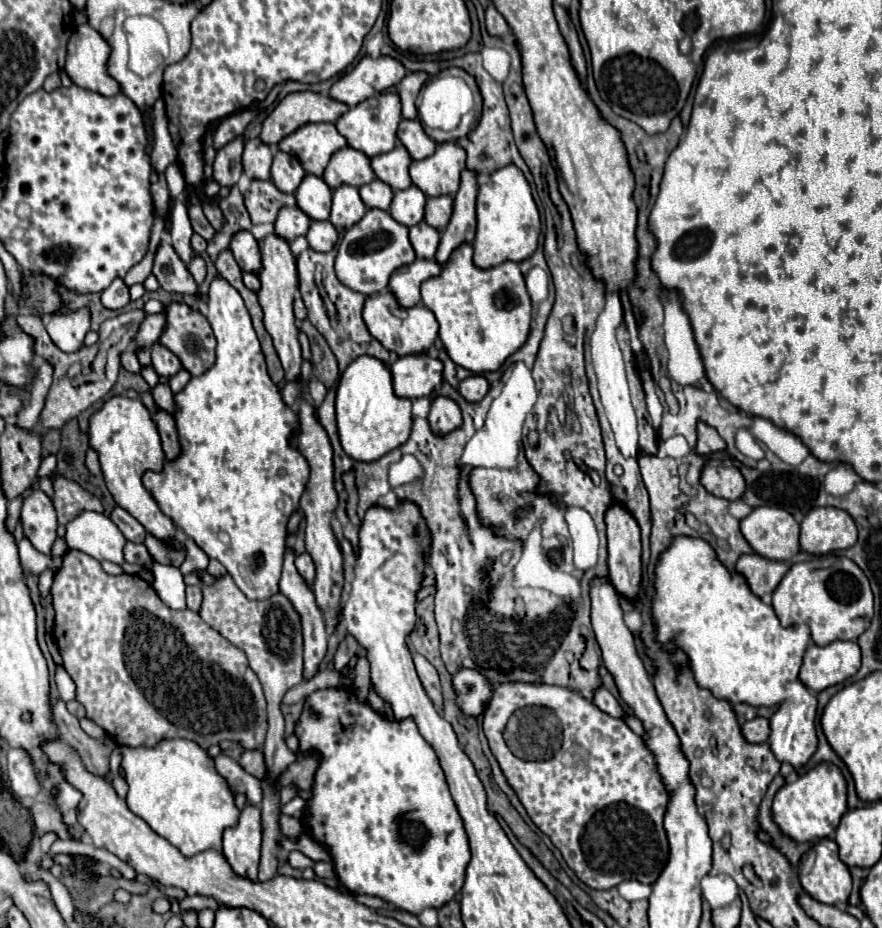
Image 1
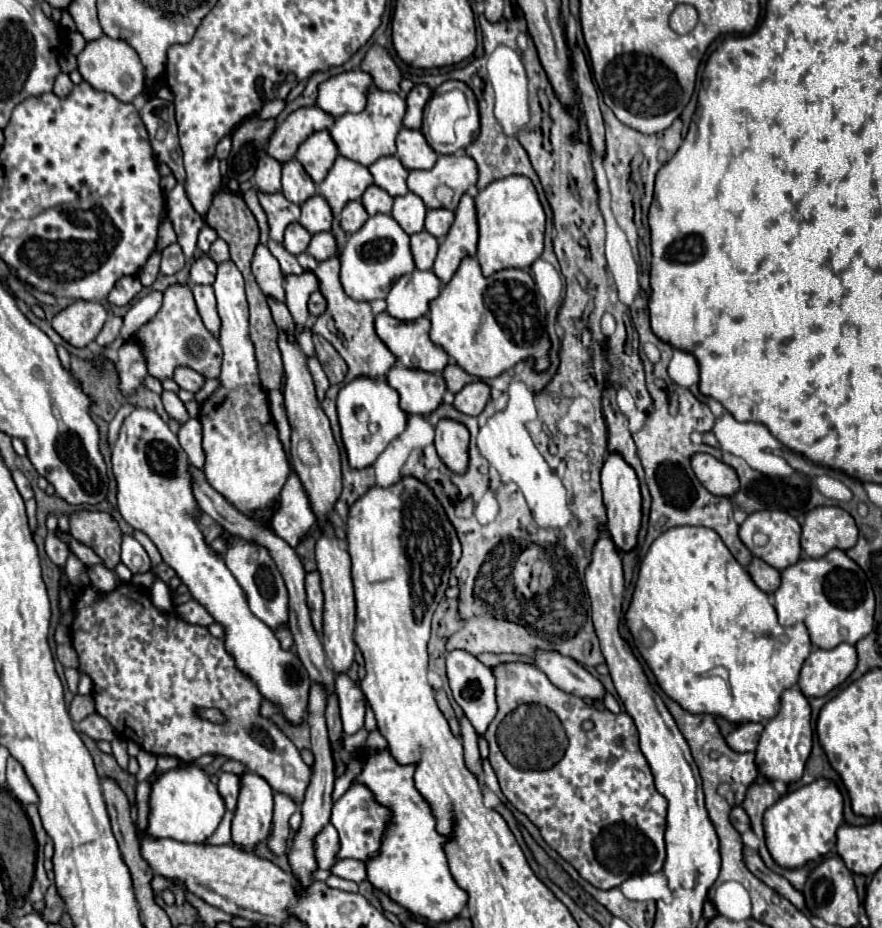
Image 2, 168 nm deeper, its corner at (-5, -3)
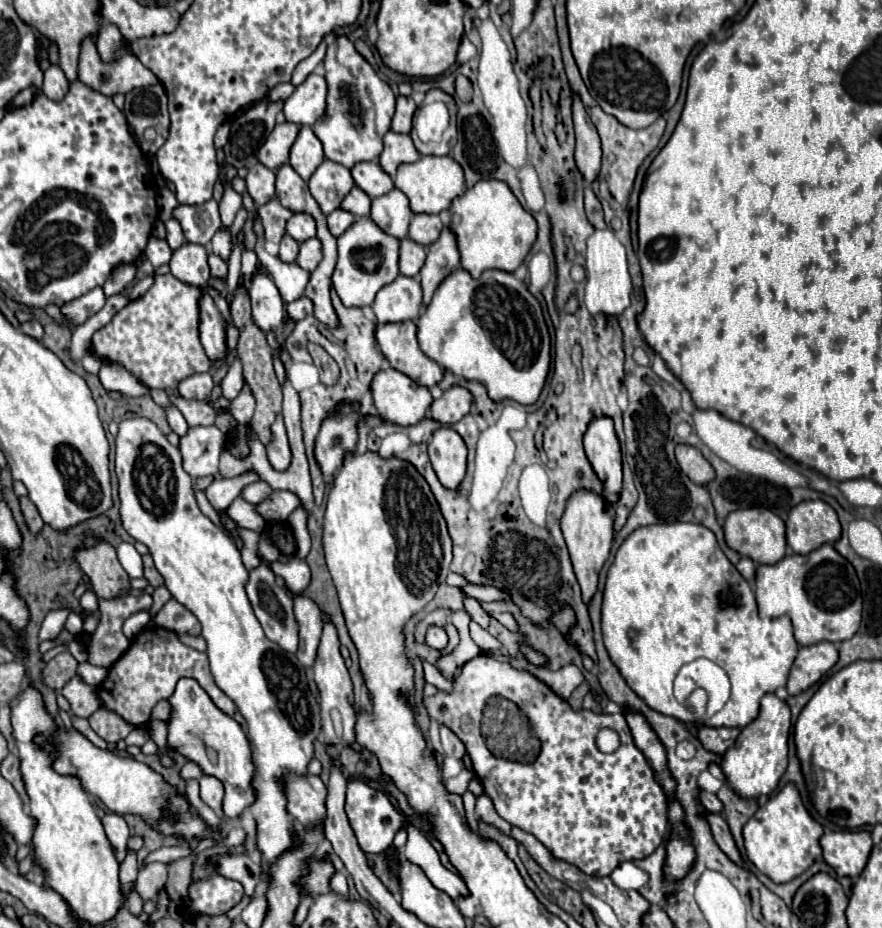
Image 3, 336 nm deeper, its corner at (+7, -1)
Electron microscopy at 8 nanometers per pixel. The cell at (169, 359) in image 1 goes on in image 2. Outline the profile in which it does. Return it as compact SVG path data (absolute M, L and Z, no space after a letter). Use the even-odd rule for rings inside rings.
M178 367L176 369L176 375L174 375L174 381L186 389L186 391L198 391L202 385L204 385L204 377L196 371L192 371L190 367Z

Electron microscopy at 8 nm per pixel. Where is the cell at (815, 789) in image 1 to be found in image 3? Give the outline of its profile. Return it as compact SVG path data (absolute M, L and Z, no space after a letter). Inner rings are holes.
M788 783L778 795L770 797L768 803L760 807L754 817L744 825L744 849L748 859L756 865L760 873L776 883L784 883L804 873L822 853L818 843L822 831L824 829L810 817L810 813L802 805L798 789Z

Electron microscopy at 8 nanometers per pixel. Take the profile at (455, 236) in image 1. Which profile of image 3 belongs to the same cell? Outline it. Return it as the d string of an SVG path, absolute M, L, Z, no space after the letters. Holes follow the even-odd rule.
M442 229L438 241L428 247L426 263L418 273L424 293L424 305L430 303L436 287L458 267L460 267L460 253L456 247L456 237L450 229Z

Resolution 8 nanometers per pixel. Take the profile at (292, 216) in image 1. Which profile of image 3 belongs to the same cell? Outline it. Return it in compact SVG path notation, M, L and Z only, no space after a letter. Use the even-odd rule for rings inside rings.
M284 235L282 237L282 243L280 243L280 261L284 263L294 263L296 257L298 257L298 243L290 237L290 235Z

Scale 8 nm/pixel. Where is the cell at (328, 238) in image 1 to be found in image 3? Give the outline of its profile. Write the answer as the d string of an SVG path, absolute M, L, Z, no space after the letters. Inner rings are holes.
M316 237L300 243L300 255L298 255L296 263L302 269L306 269L306 271L312 273L318 267L320 261L322 261L322 243Z

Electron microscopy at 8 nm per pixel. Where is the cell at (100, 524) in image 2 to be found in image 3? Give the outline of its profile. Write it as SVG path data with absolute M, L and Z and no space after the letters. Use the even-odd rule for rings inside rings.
M98 541L92 549L80 549L76 551L76 559L90 577L98 597L114 599L130 591L130 577L122 569L116 549L110 543Z

